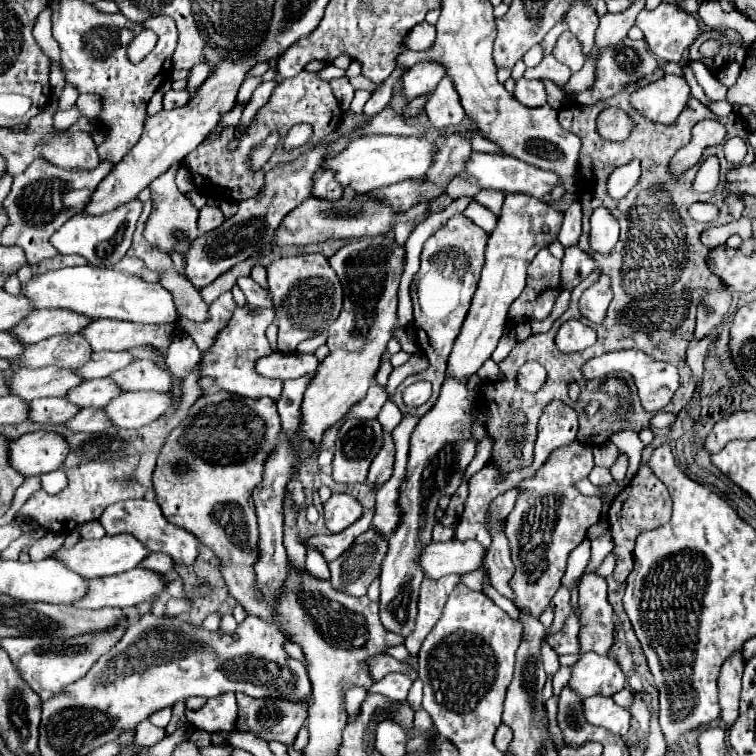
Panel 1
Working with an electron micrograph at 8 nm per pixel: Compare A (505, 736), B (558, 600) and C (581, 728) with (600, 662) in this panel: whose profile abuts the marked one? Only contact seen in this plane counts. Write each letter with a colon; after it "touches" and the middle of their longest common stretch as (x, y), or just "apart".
A: apart
B: apart
C: touches (575, 691)

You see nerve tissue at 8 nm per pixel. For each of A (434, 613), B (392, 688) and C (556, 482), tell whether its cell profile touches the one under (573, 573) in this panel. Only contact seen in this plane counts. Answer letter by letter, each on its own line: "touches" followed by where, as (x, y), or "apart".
A: apart
B: apart
C: touches (565, 568)

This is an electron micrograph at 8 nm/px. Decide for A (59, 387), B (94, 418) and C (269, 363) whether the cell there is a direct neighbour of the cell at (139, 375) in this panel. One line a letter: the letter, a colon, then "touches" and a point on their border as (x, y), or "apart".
A: apart
B: apart
C: apart

